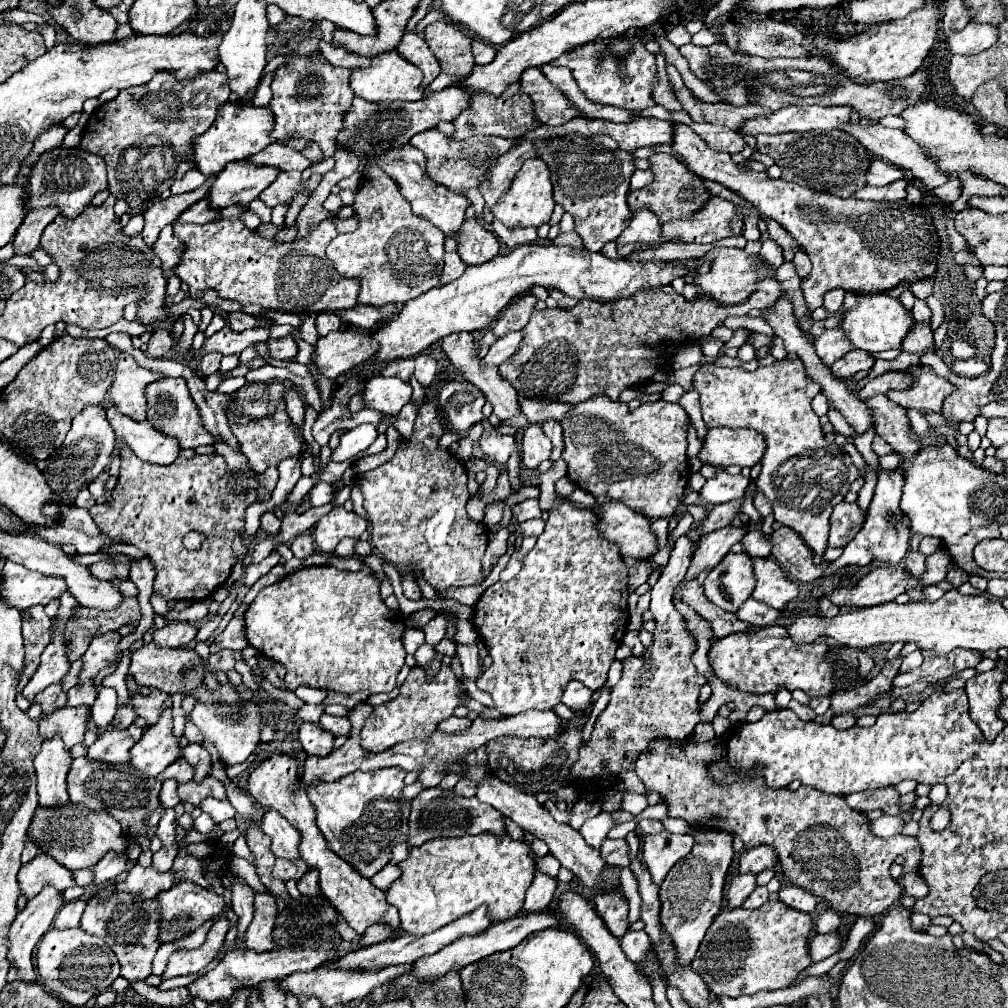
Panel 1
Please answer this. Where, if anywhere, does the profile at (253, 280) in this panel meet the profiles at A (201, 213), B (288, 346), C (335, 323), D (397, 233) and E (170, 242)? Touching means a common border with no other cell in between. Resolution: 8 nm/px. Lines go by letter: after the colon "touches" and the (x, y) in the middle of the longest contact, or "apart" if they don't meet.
A: touches (197, 223)
B: apart
C: touches (325, 311)
D: touches (332, 262)
E: touches (182, 243)

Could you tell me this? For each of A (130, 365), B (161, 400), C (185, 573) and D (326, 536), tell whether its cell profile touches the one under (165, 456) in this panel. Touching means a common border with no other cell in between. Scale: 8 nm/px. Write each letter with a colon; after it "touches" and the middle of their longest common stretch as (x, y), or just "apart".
A: touches (124, 413)
B: touches (164, 431)
C: touches (148, 461)
D: apart

